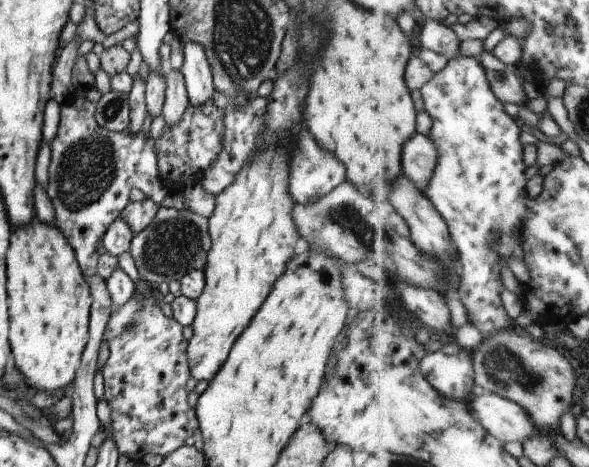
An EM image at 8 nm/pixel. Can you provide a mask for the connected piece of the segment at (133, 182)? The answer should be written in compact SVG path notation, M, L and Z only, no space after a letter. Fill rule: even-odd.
M93 86L74 87L71 96L65 97L65 101L59 104L59 119L57 133L51 139L51 163L47 171L47 187L45 193L53 206L54 226L63 234L67 243L75 254L79 269L85 281L96 275L95 264L99 254L97 248L108 225L120 217L121 210L128 202L130 189L137 188L144 193L145 198L151 199L159 206L166 195L166 189L162 185L162 178L156 168L156 155L154 141L150 133L139 130L131 133L127 128L123 131L112 132L101 127L94 118L96 102L101 94Z

